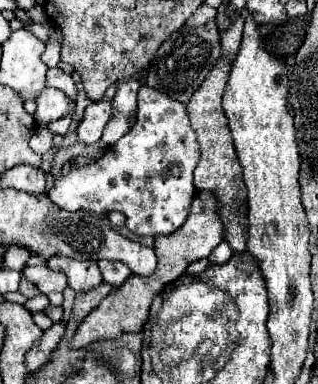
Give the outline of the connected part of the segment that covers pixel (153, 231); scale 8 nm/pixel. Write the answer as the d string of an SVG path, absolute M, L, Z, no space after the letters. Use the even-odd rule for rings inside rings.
M141 85L137 123L131 131L111 145L99 161L85 167L71 167L67 175L55 177L49 197L67 211L121 211L127 215L127 227L137 235L169 235L189 215L195 197L193 169L197 161L199 145L195 131L189 127L185 105Z

